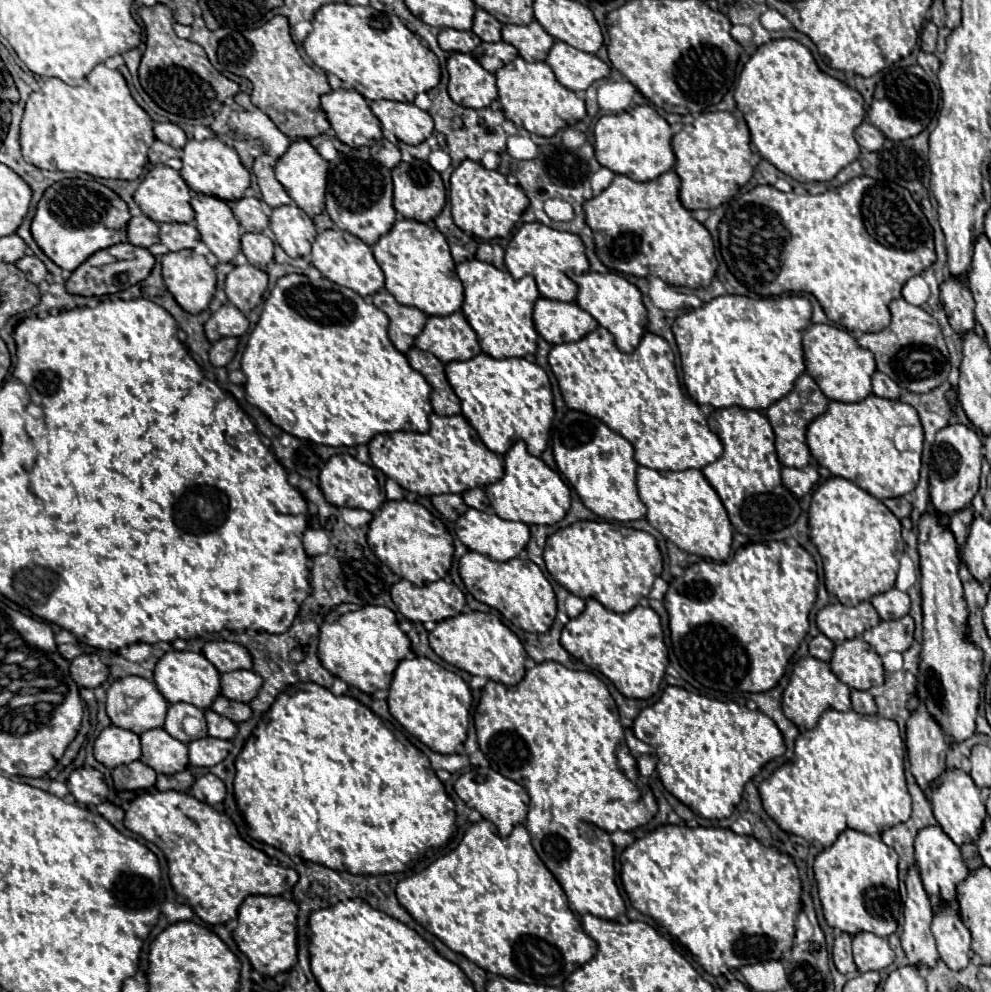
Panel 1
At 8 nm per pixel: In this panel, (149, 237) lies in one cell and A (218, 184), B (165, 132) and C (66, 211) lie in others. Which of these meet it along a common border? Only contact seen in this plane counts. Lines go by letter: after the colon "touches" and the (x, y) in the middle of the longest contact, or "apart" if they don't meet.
A: apart
B: apart
C: touches (125, 229)

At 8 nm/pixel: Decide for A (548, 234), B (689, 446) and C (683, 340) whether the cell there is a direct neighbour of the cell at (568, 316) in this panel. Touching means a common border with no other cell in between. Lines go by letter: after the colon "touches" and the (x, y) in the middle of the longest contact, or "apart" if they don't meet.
A: touches (557, 299)
B: touches (578, 339)
C: apart

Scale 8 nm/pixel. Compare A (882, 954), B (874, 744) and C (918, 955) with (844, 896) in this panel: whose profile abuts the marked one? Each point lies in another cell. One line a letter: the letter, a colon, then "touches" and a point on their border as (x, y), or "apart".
A: touches (871, 933)
B: touches (851, 829)
C: touches (901, 909)

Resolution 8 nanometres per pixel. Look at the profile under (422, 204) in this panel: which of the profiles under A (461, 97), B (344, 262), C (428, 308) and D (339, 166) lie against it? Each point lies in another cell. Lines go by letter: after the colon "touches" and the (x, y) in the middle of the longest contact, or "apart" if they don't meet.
A: apart
B: apart
C: touches (413, 219)
D: touches (392, 193)

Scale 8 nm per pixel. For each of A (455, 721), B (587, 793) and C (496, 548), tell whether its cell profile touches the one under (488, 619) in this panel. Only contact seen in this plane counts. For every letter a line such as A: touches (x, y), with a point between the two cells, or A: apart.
A: touches (452, 668)
B: touches (508, 685)
C: apart

